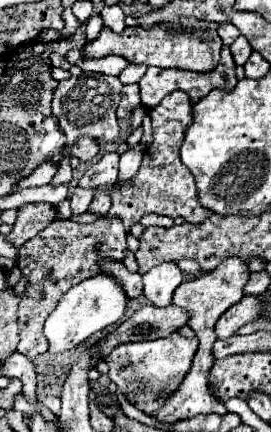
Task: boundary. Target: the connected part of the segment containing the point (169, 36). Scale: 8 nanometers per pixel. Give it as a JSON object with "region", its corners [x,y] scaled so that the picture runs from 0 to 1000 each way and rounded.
{"region":[[[701,46],[701,56],[583,56],[539,74],[517,60],[461,65],[435,79],[376,65],[369,83],[310,106],[317,134],[384,134],[384,130],[450,130],[487,148],[539,148],[583,157],[664,157],[708,167],[775,167],[797,157],[812,139],[819,93],[804,83],[804,56],[775,56],[760,46]]]}

